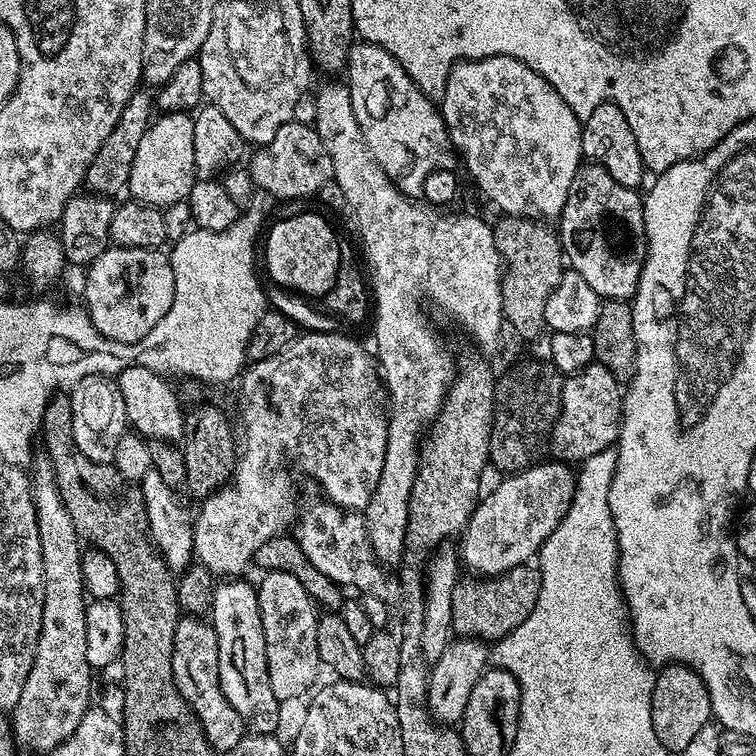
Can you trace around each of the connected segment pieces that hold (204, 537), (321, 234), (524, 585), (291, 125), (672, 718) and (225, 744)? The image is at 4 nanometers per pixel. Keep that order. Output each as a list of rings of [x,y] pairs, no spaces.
[[[343,331],[334,332],[311,332],[301,335],[296,343],[286,346],[278,354],[274,354],[265,360],[257,360],[247,365],[243,373],[240,384],[240,420],[244,423],[244,440],[239,441],[238,455],[236,458],[236,469],[232,472],[232,478],[223,488],[216,489],[208,496],[203,497],[200,513],[197,511],[194,516],[192,529],[194,530],[194,546],[192,551],[195,559],[206,570],[210,570],[217,578],[240,578],[245,575],[244,571],[253,567],[256,559],[258,546],[270,538],[287,533],[293,527],[298,516],[296,508],[296,492],[292,489],[292,480],[288,477],[288,472],[280,468],[284,464],[284,451],[292,448],[295,444],[304,444],[304,468],[312,476],[320,479],[320,488],[325,492],[327,499],[331,503],[339,504],[341,508],[351,508],[353,510],[363,510],[370,502],[374,494],[374,486],[378,486],[378,478],[382,478],[382,462],[386,458],[386,442],[388,441],[388,417],[386,415],[386,396],[382,391],[382,376],[378,371],[377,361],[373,353],[368,352],[356,340],[351,340],[348,336],[343,336]]]
[[[300,212],[297,216],[288,216],[280,220],[268,232],[268,241],[262,244],[262,264],[268,267],[268,276],[273,285],[289,289],[304,298],[323,298],[334,286],[334,278],[340,269],[342,253],[336,245],[336,232],[316,212]]]
[[[520,564],[500,576],[460,578],[453,592],[453,630],[457,637],[495,642],[509,636],[534,610],[540,593],[539,567]]]
[[[296,118],[289,120],[267,146],[257,147],[253,151],[256,153],[252,156],[252,164],[249,163],[246,168],[259,191],[261,188],[280,200],[300,200],[333,183],[330,154],[326,154],[322,138],[318,138],[311,123],[299,124],[298,121]]]
[[[665,664],[656,672],[652,691],[654,734],[658,734],[658,742],[662,742],[669,753],[678,754],[686,750],[698,730],[702,730],[702,726],[706,726],[712,719],[712,699],[708,688],[693,668],[686,664]]]
[[[181,615],[178,626],[174,630],[172,669],[178,694],[186,698],[186,702],[202,722],[202,730],[212,748],[217,754],[231,754],[234,746],[242,742],[246,729],[242,718],[238,718],[238,710],[234,710],[226,694],[222,694],[222,686],[218,678],[218,634],[216,627],[204,616]]]

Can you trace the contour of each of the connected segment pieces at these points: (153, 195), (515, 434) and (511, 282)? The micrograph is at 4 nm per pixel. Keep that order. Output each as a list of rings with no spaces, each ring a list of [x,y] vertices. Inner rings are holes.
[[[165,112],[149,124],[142,143],[134,150],[134,166],[130,166],[127,191],[131,199],[152,204],[161,210],[174,202],[187,200],[197,182],[194,164],[194,119],[187,112]]]
[[[547,359],[524,360],[516,364],[503,377],[496,382],[496,409],[492,415],[492,429],[490,430],[490,450],[488,459],[491,467],[497,468],[500,474],[511,474],[523,472],[524,469],[532,467],[541,459],[540,456],[546,452],[546,445],[551,441],[552,428],[560,413],[560,399],[564,389],[565,377]]]
[[[505,215],[504,220],[495,221],[496,245],[502,261],[502,302],[504,303],[504,318],[507,327],[513,328],[520,336],[536,336],[545,331],[544,311],[547,299],[554,294],[560,282],[565,279],[566,257],[560,246],[560,237],[555,231],[547,228],[545,221],[530,216]]]

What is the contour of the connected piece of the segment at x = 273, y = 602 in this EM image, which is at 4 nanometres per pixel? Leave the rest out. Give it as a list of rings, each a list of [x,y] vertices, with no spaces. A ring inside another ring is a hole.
[[[264,572],[256,588],[262,610],[262,634],[266,638],[266,662],[270,686],[281,702],[300,696],[322,672],[318,654],[318,605],[306,594],[306,586],[285,572]]]

